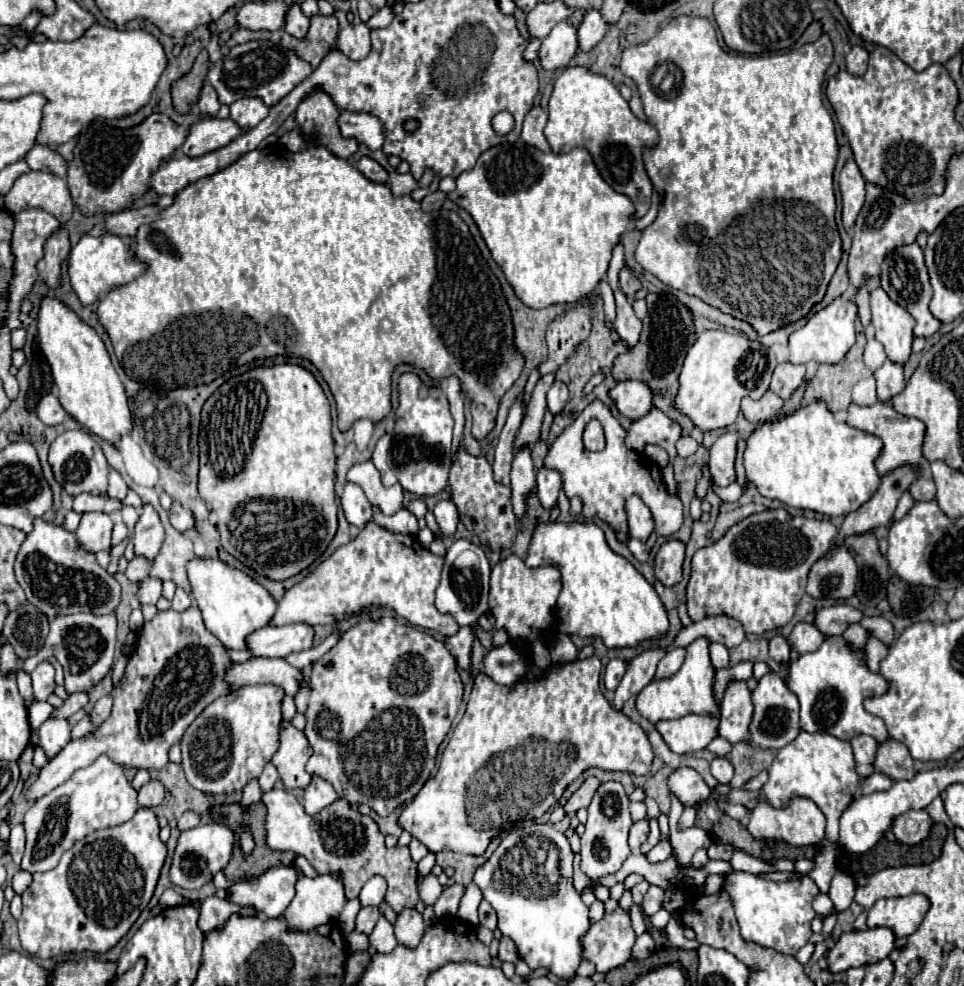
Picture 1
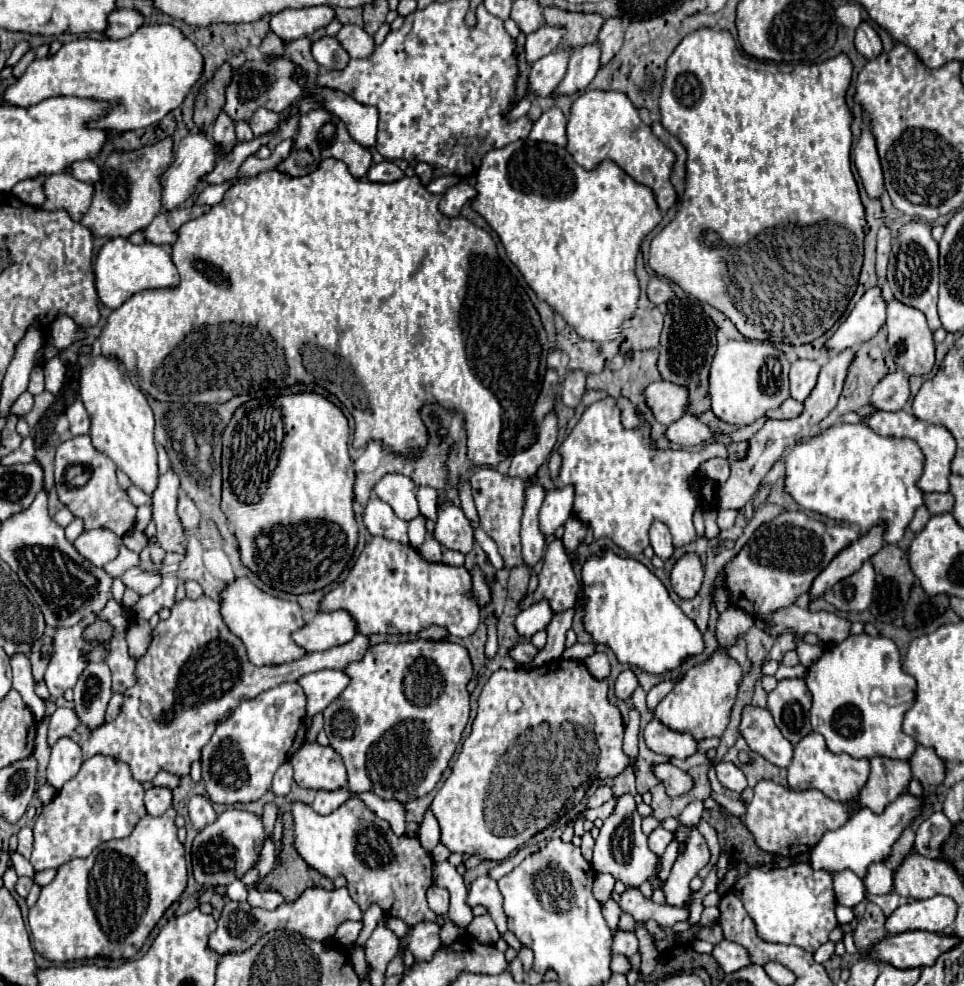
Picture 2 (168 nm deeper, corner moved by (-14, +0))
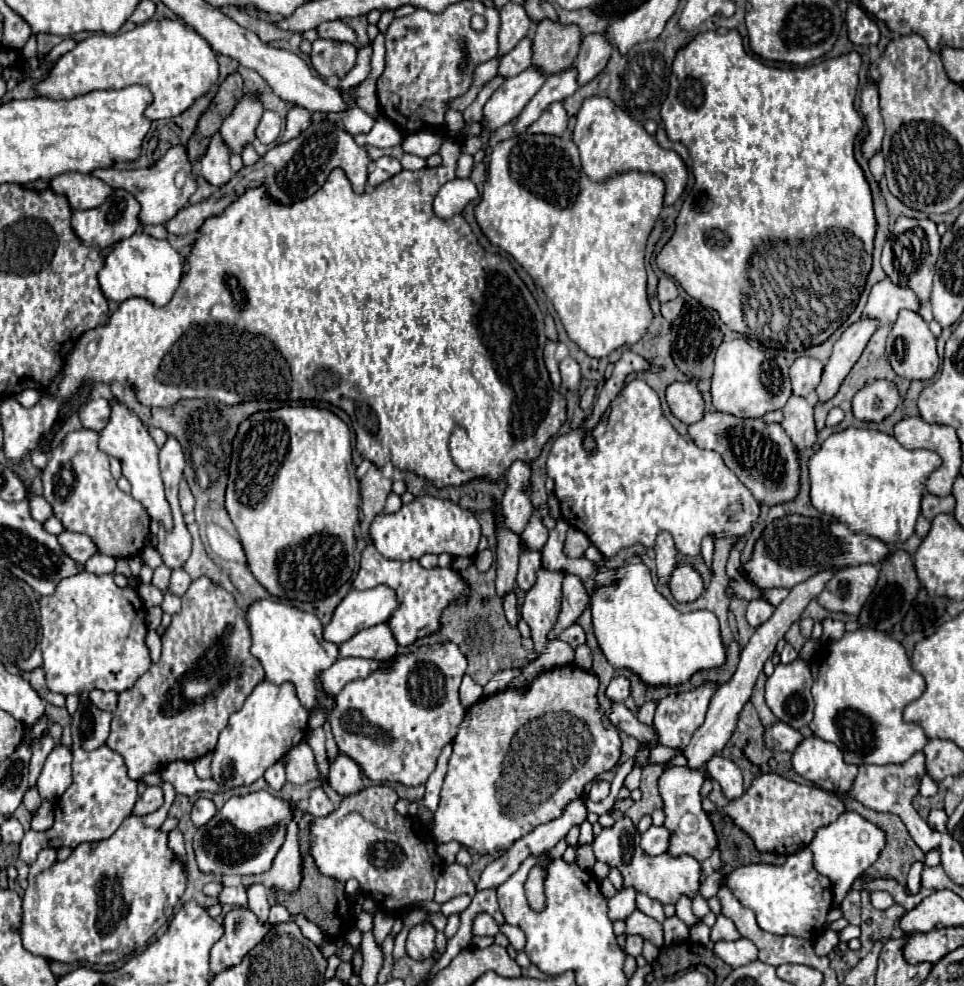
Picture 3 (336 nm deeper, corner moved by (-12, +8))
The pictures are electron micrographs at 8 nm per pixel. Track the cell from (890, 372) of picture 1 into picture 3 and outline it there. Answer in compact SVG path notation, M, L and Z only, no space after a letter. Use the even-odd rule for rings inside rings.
M876 380L852 398L852 414L862 422L882 422L900 402L898 390L888 380Z

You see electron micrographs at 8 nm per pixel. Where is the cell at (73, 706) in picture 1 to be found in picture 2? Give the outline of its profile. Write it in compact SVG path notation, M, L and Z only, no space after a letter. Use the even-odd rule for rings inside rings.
M56 708L56 712L50 718L50 730L48 730L48 744L52 746L60 736L72 736L76 726L80 724L74 708Z

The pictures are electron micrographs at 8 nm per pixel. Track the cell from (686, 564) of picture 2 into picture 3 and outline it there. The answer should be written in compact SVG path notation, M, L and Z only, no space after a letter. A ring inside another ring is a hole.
M684 564L684 566L678 566L668 582L670 590L672 590L672 596L676 598L676 602L680 604L686 604L686 602L694 602L702 590L704 590L704 584L702 584L702 578L700 574L690 566L690 564Z

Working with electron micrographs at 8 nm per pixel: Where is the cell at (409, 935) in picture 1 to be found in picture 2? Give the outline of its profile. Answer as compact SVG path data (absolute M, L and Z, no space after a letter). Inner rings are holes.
M418 922L408 934L408 950L416 960L430 960L440 944L440 926L436 922Z

